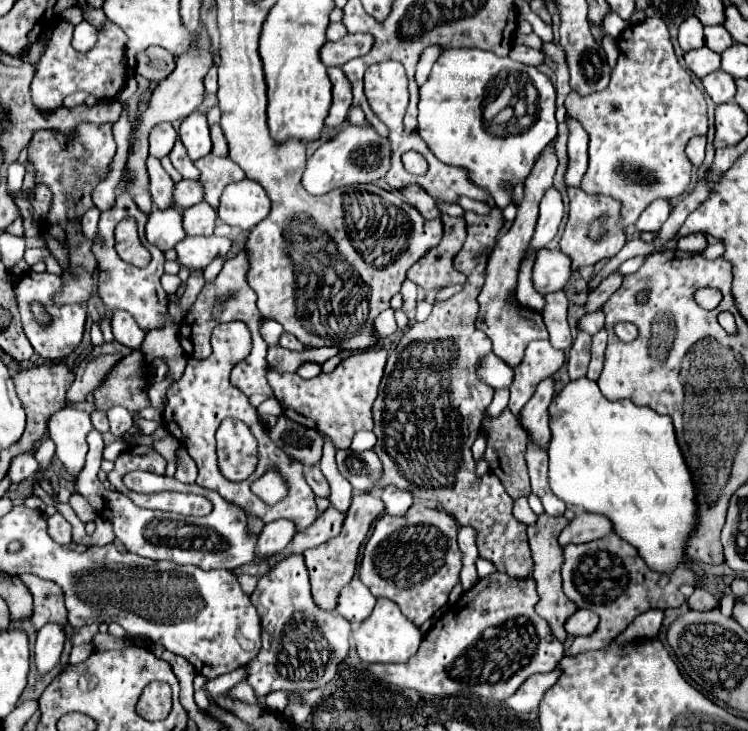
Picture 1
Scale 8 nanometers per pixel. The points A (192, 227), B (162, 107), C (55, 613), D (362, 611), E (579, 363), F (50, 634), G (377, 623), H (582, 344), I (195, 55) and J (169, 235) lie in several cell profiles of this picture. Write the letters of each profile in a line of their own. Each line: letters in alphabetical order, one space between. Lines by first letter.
A
B I
C
D
E H
F
G
J

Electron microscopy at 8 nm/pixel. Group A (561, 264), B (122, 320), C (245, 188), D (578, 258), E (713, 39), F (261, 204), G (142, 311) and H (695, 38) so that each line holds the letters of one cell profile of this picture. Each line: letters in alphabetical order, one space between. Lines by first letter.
A
B
C F
D
E
G
H

